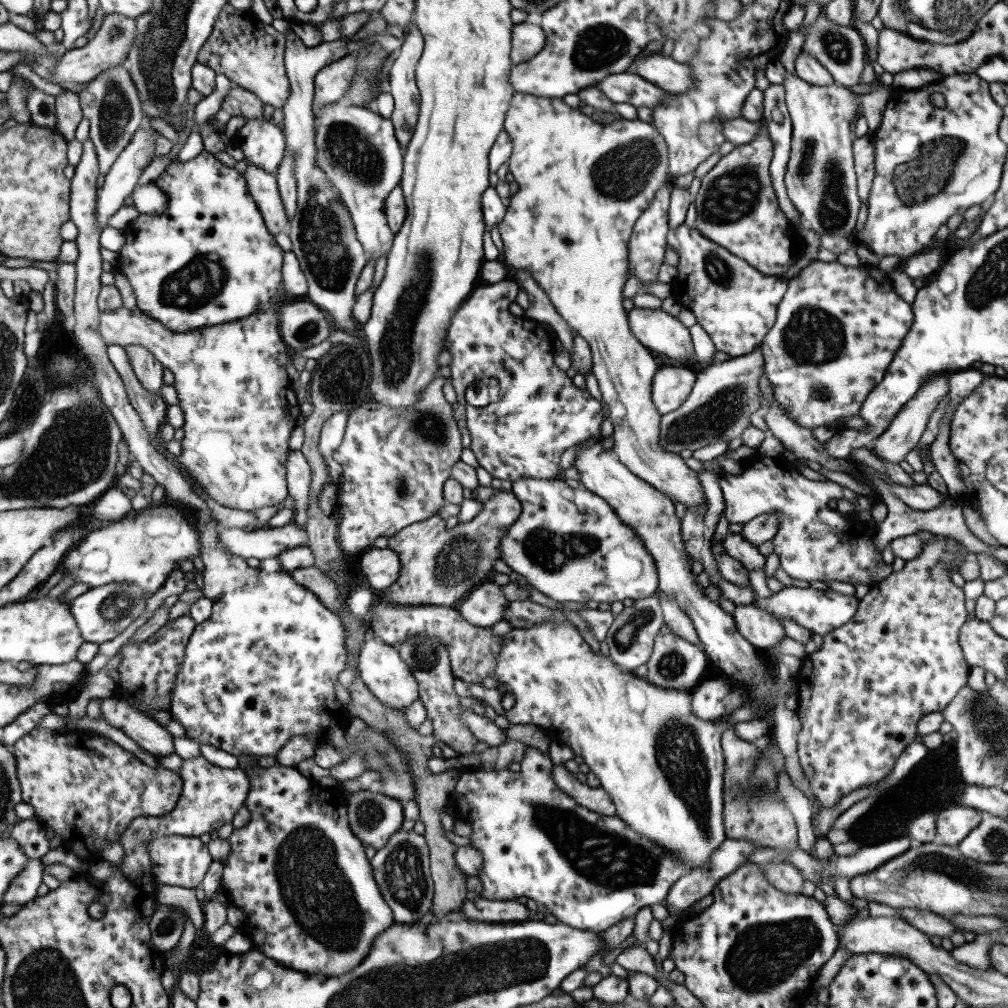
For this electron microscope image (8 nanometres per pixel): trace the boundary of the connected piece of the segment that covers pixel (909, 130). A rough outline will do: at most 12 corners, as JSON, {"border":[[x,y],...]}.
{"border":[[975,73],[901,92],[853,243],[930,248],[989,202],[1007,146]]}

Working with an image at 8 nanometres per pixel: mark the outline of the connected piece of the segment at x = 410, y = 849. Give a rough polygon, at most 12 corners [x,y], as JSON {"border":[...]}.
{"border":[[395,831],[369,860],[395,923],[432,906],[428,846]]}

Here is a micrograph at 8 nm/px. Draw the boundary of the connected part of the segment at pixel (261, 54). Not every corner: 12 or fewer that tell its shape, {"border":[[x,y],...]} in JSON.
{"border":[[225,3],[196,61],[267,109],[290,93],[284,34]]}

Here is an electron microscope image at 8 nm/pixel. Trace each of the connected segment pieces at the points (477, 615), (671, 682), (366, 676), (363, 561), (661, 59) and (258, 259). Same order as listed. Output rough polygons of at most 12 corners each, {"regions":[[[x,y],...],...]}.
{"regions":[[[483,580],[454,608],[469,624],[490,627],[508,604]],[[655,635],[644,680],[694,688],[707,675],[701,647]],[[394,647],[358,650],[358,677],[389,708],[406,709],[418,686]],[[369,548],[357,560],[369,588],[387,588],[399,574],[397,553]],[[661,52],[632,62],[635,73],[679,94],[694,84],[689,65]],[[202,150],[124,229],[136,307],[182,333],[285,293],[242,173]]]}

